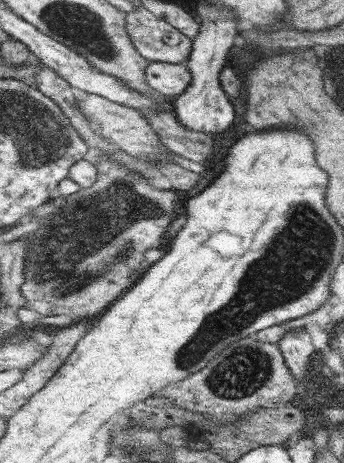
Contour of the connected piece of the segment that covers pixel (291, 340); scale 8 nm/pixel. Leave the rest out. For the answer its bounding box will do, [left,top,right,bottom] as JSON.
[278,329,314,381]

